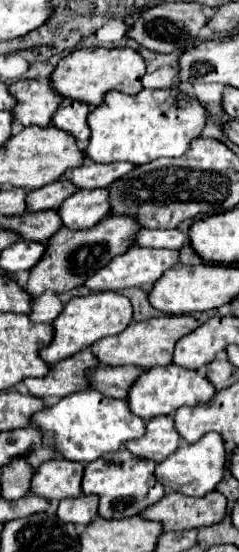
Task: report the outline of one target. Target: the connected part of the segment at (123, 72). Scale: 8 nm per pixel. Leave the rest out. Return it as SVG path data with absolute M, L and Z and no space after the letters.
M84 48L74 50L64 56L54 72L50 74L52 88L70 100L80 100L90 106L98 106L104 100L104 94L110 90L118 90L124 94L138 94L142 90L142 76L146 74L146 64L138 52L132 48Z

